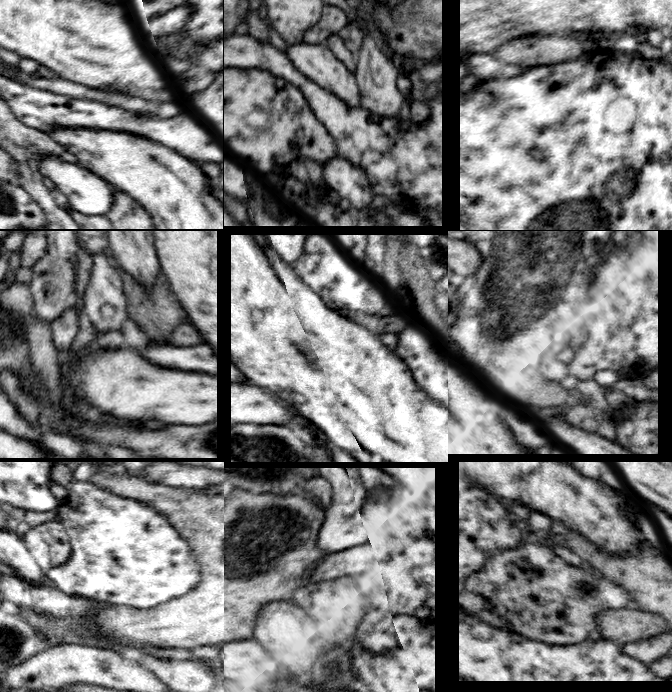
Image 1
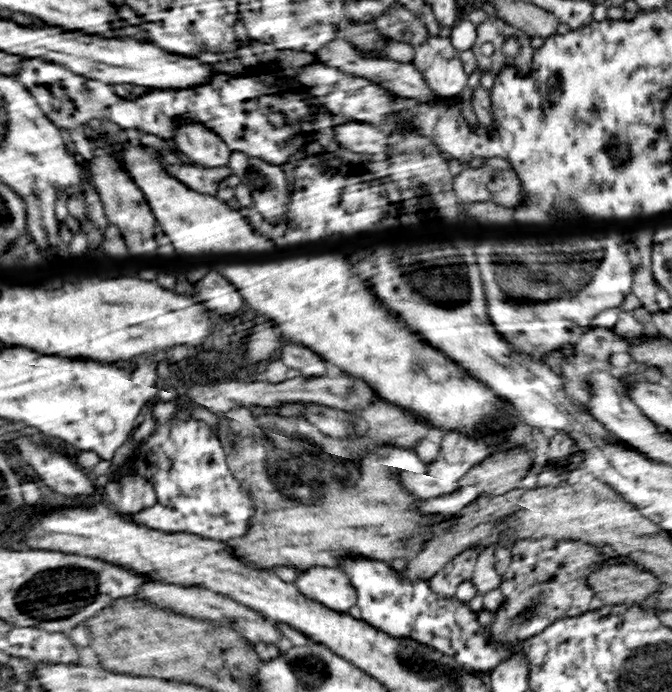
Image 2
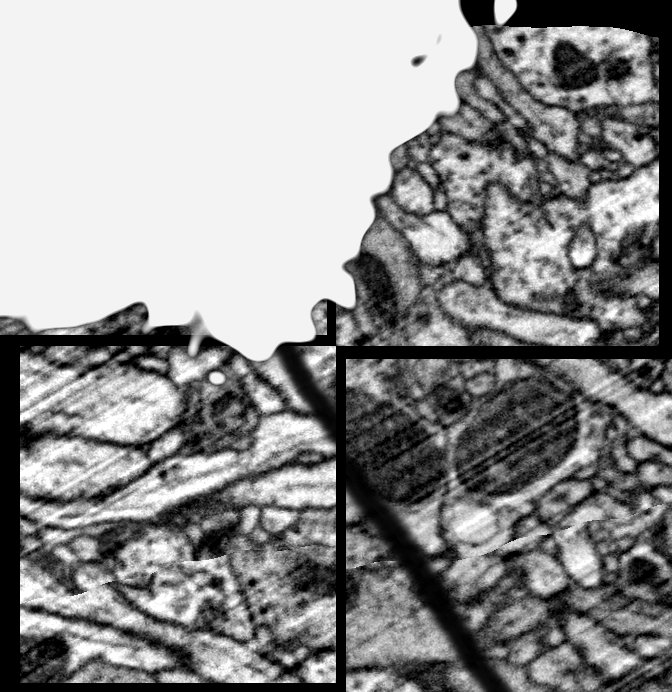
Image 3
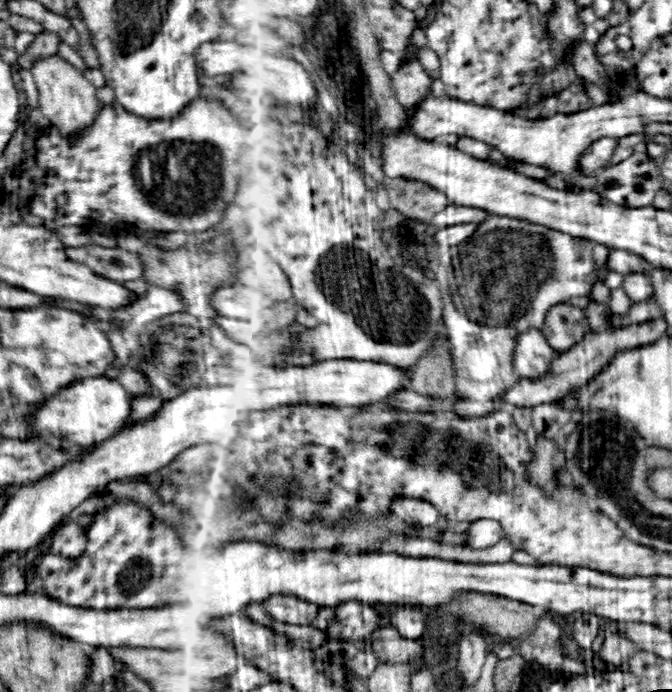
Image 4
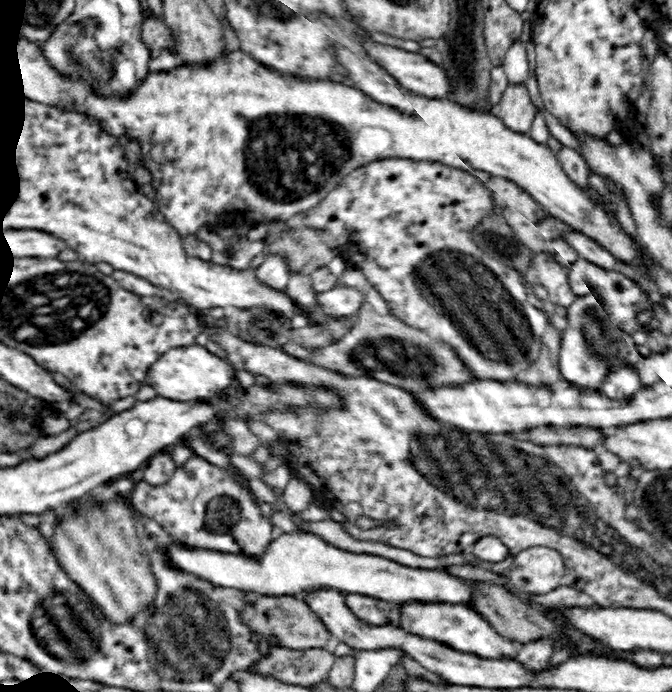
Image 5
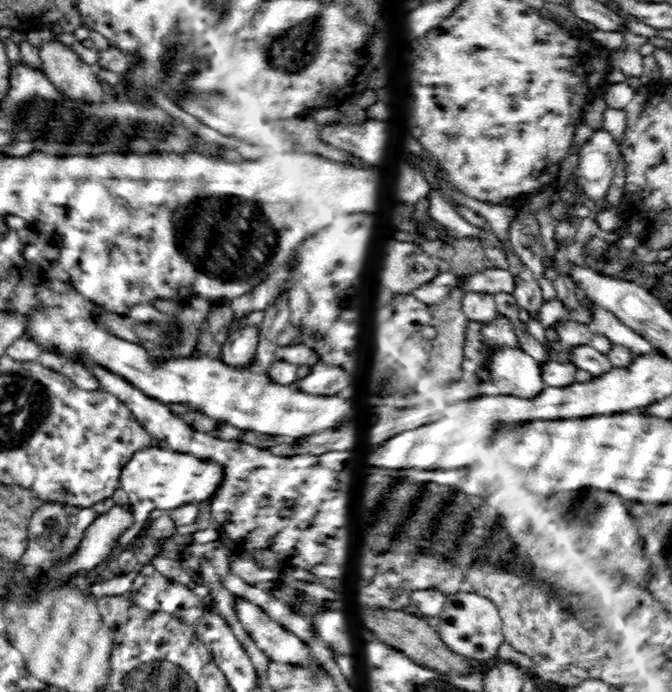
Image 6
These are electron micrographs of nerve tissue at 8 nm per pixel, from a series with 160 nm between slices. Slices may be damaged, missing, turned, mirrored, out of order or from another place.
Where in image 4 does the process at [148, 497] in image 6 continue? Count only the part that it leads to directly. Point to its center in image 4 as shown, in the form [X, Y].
[88, 413]

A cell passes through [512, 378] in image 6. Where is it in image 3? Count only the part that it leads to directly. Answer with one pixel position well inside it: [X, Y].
[577, 552]

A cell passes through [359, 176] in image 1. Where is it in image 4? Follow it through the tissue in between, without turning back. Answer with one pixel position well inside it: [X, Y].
[287, 79]

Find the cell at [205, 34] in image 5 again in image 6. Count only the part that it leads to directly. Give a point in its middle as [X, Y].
[76, 80]

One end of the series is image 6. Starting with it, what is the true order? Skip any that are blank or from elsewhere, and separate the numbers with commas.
6, 5, 4, 3, 2, 1

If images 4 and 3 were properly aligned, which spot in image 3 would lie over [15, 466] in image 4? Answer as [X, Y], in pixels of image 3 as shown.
[48, 516]

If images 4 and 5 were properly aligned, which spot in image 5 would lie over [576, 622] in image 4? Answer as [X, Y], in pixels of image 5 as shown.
[643, 659]

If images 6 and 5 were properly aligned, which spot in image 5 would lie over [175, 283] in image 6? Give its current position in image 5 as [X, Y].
[231, 209]

